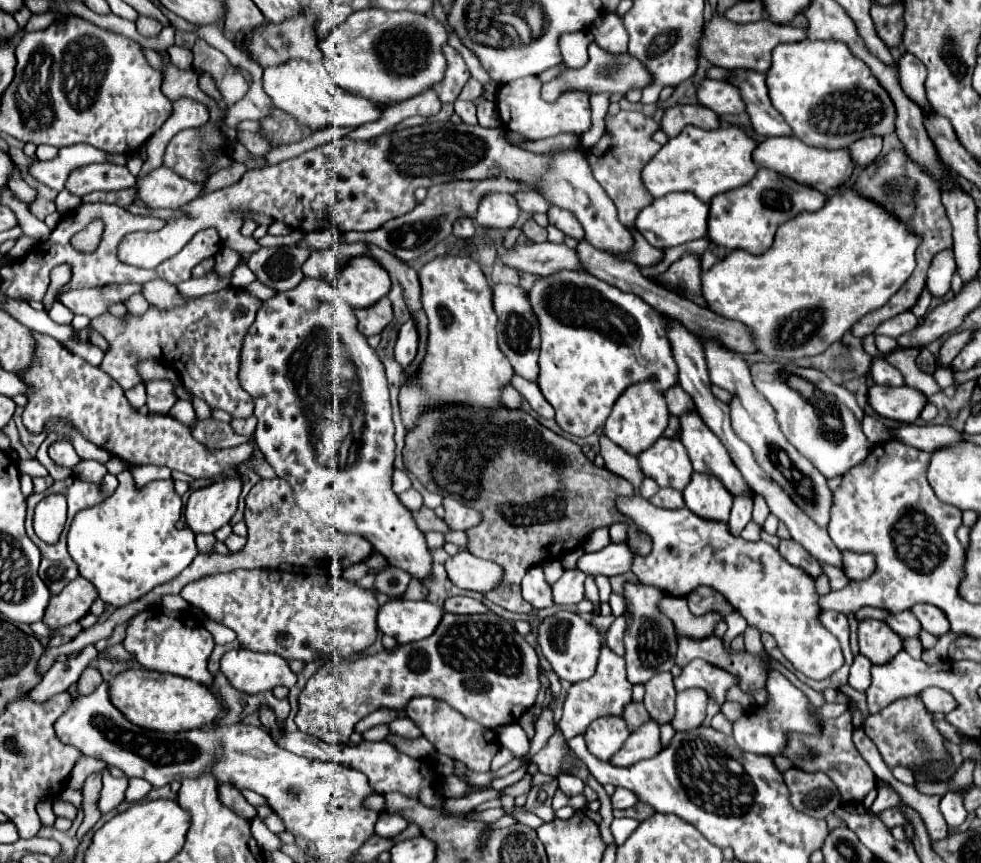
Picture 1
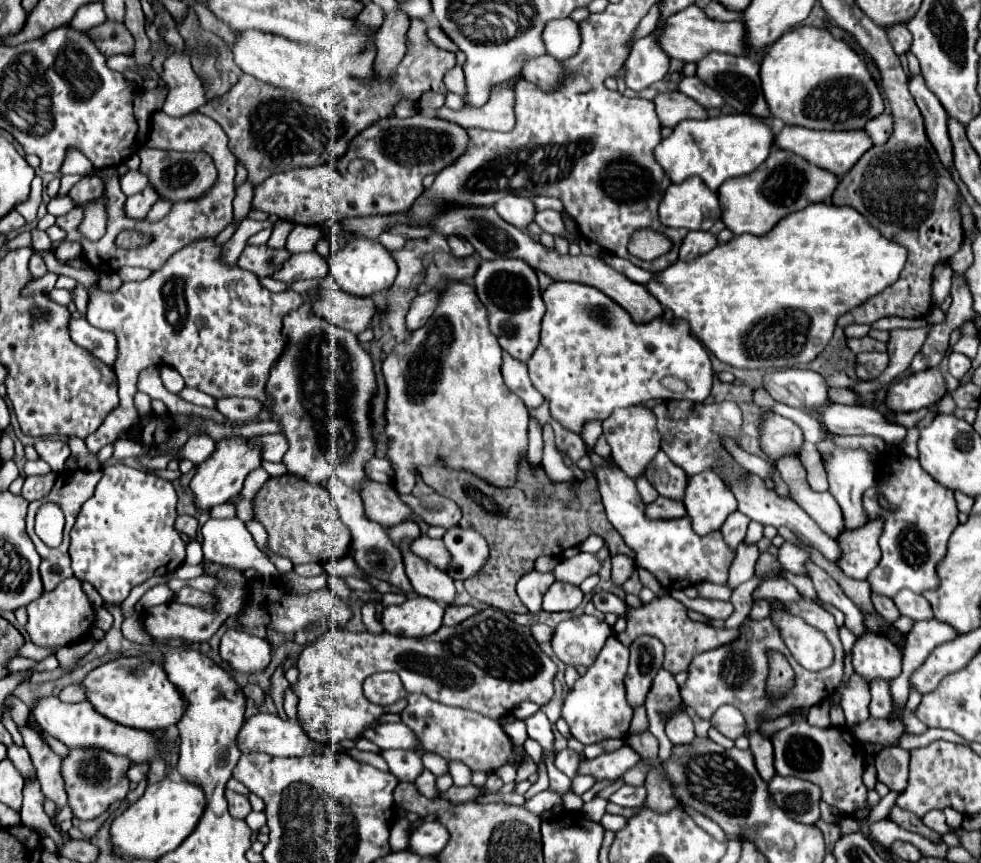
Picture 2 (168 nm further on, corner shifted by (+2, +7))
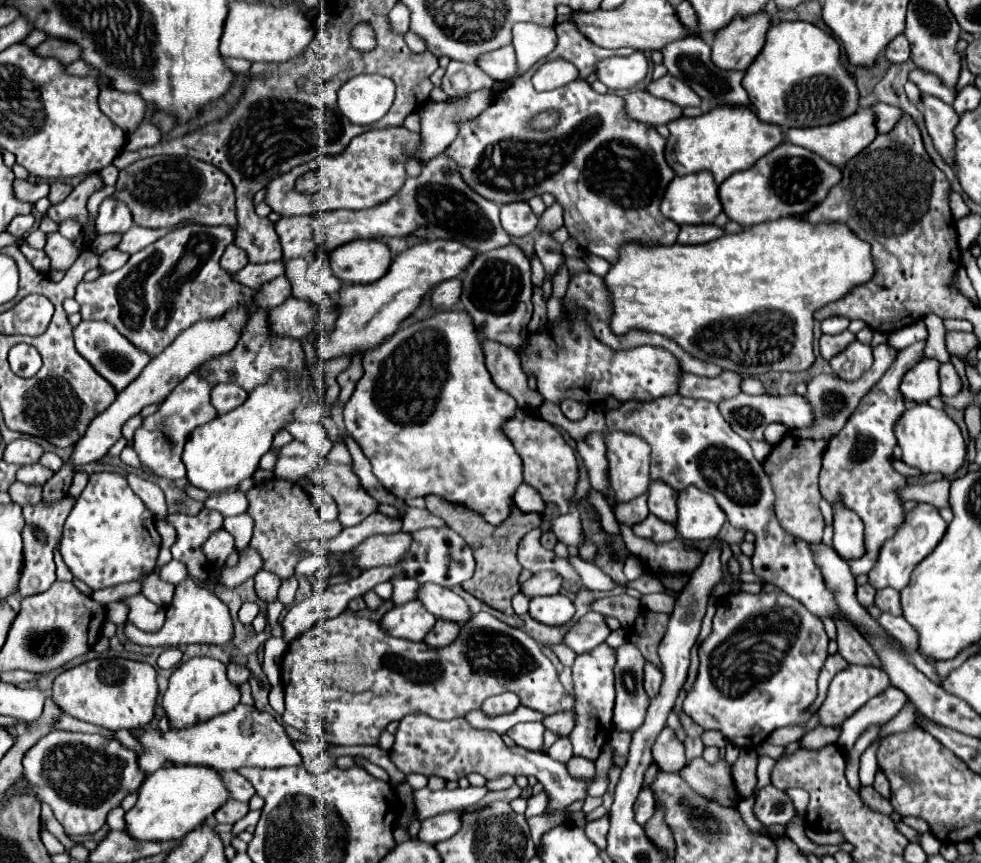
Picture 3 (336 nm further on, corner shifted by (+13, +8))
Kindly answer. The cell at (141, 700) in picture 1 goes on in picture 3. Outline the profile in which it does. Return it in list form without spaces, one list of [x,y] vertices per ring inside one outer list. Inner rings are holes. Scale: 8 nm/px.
[[[100,657],[94,661],[86,661],[60,673],[52,683],[52,701],[60,707],[62,713],[92,725],[106,727],[110,731],[132,731],[146,727],[154,717],[156,697],[156,669],[148,663],[128,661],[120,657]]]

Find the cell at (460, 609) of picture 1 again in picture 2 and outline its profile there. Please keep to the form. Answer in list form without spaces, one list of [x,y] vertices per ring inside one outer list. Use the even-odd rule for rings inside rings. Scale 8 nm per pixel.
[[[451,604],[445,608],[445,618],[443,618],[443,624],[459,624],[463,622],[465,618],[473,616],[477,612],[475,606],[471,604],[465,604],[465,606],[457,606],[457,604]]]

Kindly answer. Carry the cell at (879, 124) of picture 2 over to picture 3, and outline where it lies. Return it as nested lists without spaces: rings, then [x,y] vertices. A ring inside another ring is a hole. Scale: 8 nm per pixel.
[[[876,103],[874,107],[874,113],[876,113],[876,125],[878,125],[878,131],[880,133],[888,133],[894,129],[894,125],[900,121],[900,117],[904,115],[902,109],[894,107],[894,105],[886,105],[886,103]]]

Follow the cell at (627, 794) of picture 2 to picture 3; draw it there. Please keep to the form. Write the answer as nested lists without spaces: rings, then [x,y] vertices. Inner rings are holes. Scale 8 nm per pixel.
[[[650,789],[640,791],[636,803],[634,803],[634,815],[636,815],[636,823],[640,823],[642,827],[652,819],[654,815],[654,807],[656,807],[656,799],[652,795]]]

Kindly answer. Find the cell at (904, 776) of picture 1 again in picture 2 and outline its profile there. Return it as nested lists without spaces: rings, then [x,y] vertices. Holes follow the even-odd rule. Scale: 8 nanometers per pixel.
[[[885,748],[875,756],[877,778],[887,784],[891,790],[903,792],[907,786],[907,766],[909,766],[909,750],[905,748]]]

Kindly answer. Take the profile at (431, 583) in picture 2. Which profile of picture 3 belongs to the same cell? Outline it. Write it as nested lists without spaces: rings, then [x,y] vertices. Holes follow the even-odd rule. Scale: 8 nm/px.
[[[424,583],[424,585],[420,585],[418,595],[420,595],[418,599],[438,619],[444,619],[444,621],[450,621],[456,625],[464,625],[472,619],[472,611],[470,611],[468,603],[446,587],[440,587],[434,583]]]

